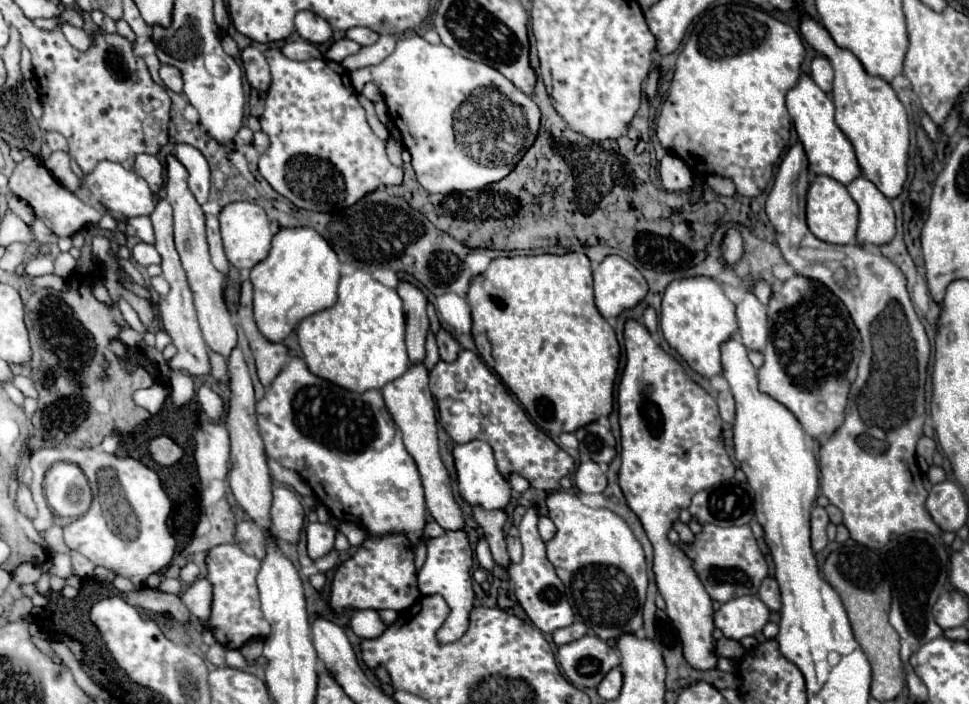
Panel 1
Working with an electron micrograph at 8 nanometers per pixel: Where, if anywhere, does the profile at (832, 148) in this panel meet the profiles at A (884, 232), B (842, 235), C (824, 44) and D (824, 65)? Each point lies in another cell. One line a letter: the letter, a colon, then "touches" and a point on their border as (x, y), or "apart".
A: touches (853, 179)
B: touches (831, 178)
C: touches (844, 134)
D: touches (817, 85)

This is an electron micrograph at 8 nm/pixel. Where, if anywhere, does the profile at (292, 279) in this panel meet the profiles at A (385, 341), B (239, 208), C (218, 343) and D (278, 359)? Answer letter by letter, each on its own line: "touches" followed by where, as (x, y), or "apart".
A: touches (320, 310)
B: touches (264, 258)
C: apart
D: touches (254, 316)

